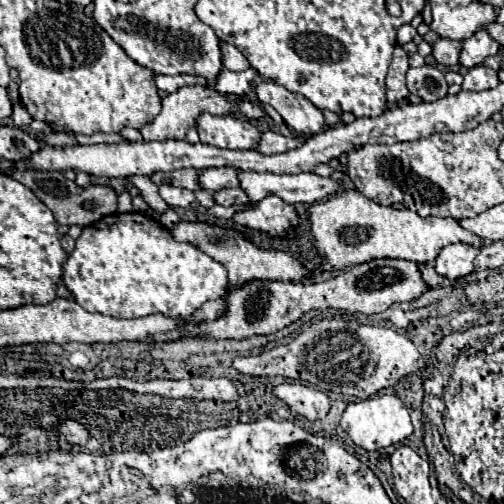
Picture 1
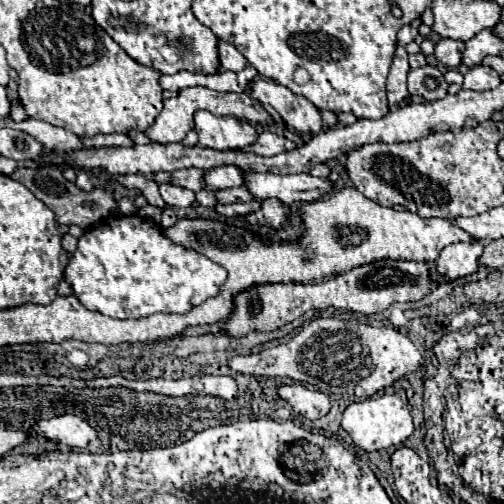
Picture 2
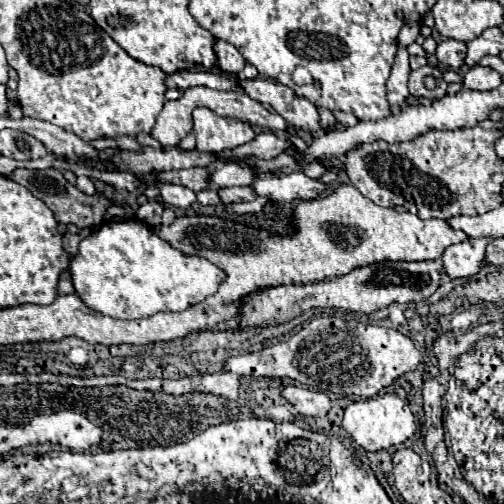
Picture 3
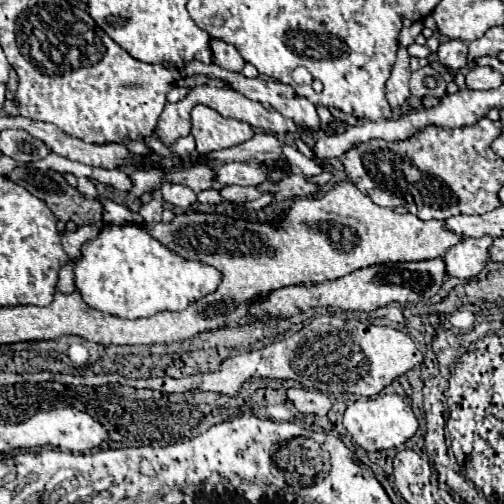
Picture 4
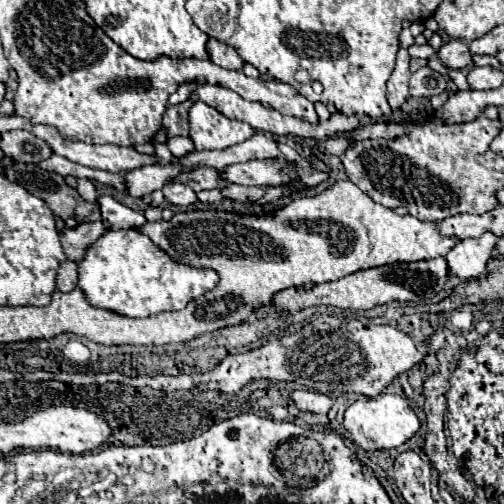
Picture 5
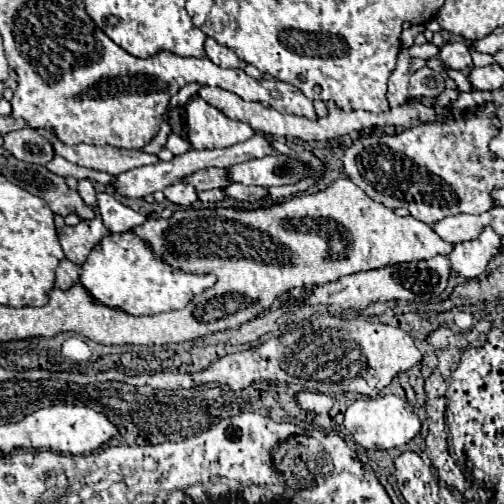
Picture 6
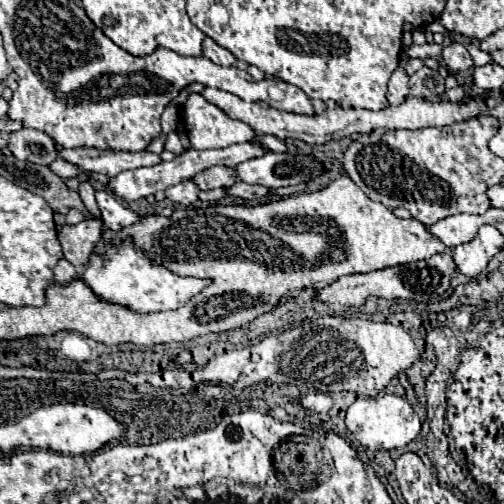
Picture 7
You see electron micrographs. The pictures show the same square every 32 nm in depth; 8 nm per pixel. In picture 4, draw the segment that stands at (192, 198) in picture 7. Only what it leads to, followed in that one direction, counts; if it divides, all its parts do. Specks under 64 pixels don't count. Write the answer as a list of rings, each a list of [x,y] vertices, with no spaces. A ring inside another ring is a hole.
[[[164,184],[160,188],[164,202],[180,206],[180,208],[188,208],[196,202],[196,194],[190,188],[184,188],[182,184]]]

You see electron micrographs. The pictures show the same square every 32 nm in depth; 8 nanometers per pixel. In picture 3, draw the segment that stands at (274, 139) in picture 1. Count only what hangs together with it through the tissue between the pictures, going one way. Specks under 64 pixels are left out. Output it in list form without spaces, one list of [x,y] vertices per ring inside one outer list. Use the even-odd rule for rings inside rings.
[[[260,132],[252,142],[242,144],[234,150],[224,150],[220,152],[220,156],[260,156],[264,160],[270,160],[272,156],[278,156],[288,148],[294,148],[288,140],[278,138],[272,132]]]

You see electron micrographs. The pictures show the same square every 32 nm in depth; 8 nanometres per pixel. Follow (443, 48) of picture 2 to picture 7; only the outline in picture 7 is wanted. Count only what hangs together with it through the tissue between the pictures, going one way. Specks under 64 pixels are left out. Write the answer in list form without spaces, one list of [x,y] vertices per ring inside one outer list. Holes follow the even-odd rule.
[[[460,42],[444,46],[442,60],[444,60],[446,68],[454,70],[454,72],[468,72],[472,68],[472,58],[470,58],[468,50],[464,48],[464,44],[460,44]]]

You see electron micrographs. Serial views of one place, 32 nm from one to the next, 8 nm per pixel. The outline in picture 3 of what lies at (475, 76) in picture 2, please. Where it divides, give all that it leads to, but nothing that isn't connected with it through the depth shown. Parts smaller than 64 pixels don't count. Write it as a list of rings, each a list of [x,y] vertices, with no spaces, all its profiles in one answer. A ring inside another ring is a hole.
[[[472,66],[466,74],[464,74],[464,88],[470,90],[494,90],[502,84],[502,76],[492,70],[492,68],[484,68],[484,66]]]

